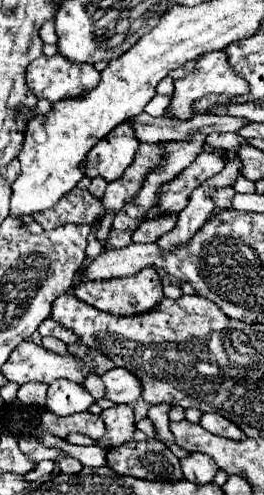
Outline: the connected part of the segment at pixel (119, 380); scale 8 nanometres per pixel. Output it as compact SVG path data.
M110 369L104 375L100 375L106 387L106 397L114 403L134 403L140 397L142 385L140 381L126 369Z

